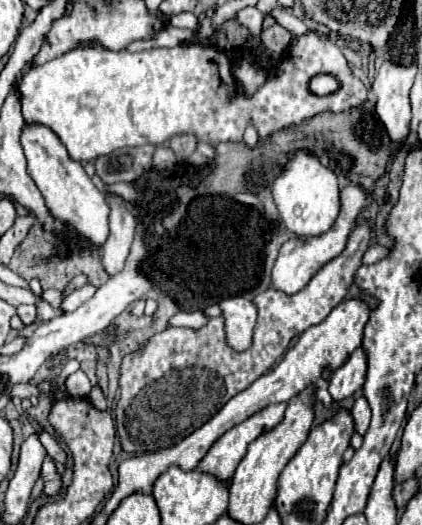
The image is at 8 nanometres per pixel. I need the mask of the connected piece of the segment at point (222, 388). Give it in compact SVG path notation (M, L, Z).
M357 222L347 248L327 262L303 290L293 296L277 288L269 288L259 294L259 298L253 300L259 308L253 344L243 352L237 352L227 344L223 316L217 316L201 330L169 328L155 334L145 348L129 354L121 366L121 398L115 408L117 432L123 450L133 454L167 448L203 426L231 396L245 390L255 378L269 370L287 350L291 338L323 322L329 312L343 302L349 286L353 284L353 274L361 266L361 256L367 244L369 226L367 222Z

